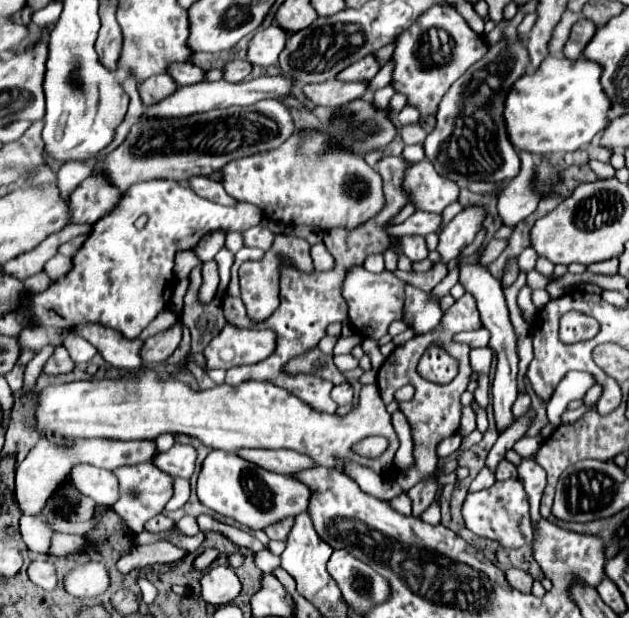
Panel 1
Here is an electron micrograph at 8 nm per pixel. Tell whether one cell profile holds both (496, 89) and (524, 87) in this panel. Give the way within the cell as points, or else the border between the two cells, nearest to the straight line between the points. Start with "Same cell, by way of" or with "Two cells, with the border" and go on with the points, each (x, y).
Two cells, with the border (518, 151), (512, 145), (511, 139), (508, 139), (504, 107), (508, 91), (511, 91), (514, 83), (527, 71)

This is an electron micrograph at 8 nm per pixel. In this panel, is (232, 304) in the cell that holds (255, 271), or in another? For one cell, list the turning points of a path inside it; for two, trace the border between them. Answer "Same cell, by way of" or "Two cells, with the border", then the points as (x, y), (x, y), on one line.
Two cells, with the border (246, 262), (242, 263), (242, 266), (238, 269), (238, 281), (240, 293), (246, 306), (246, 313), (249, 318), (252, 318), (254, 323)

